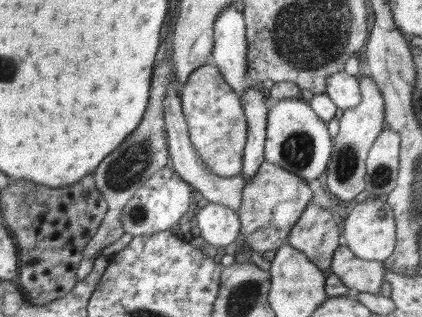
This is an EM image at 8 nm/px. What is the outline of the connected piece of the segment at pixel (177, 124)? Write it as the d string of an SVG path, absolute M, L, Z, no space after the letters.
M173 81L167 86L167 96L165 96L163 105L165 106L164 120L168 139L170 167L174 173L191 187L196 196L202 198L202 202L223 205L238 213L238 209L242 205L242 189L244 189L246 181L242 179L242 174L231 178L220 178L213 174L208 166L205 165L205 162L201 159L190 140L189 126L182 110L180 89L176 82Z

